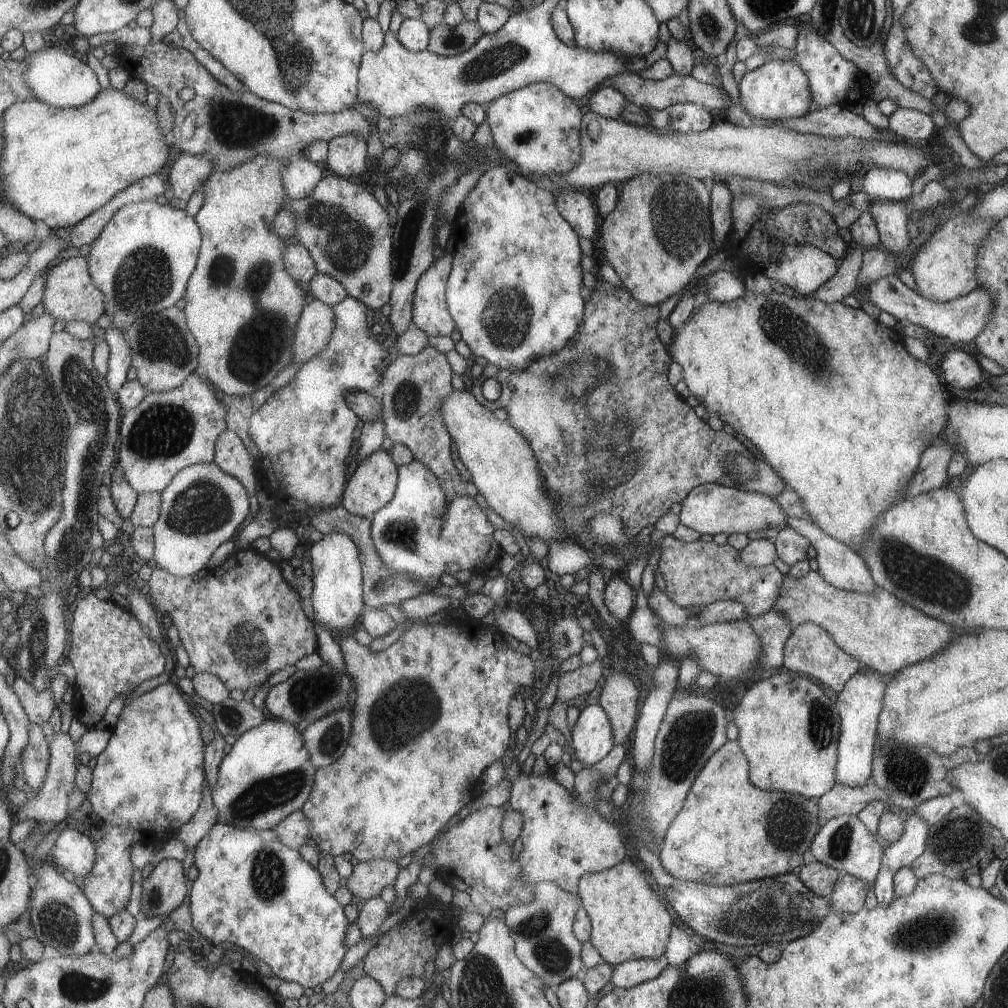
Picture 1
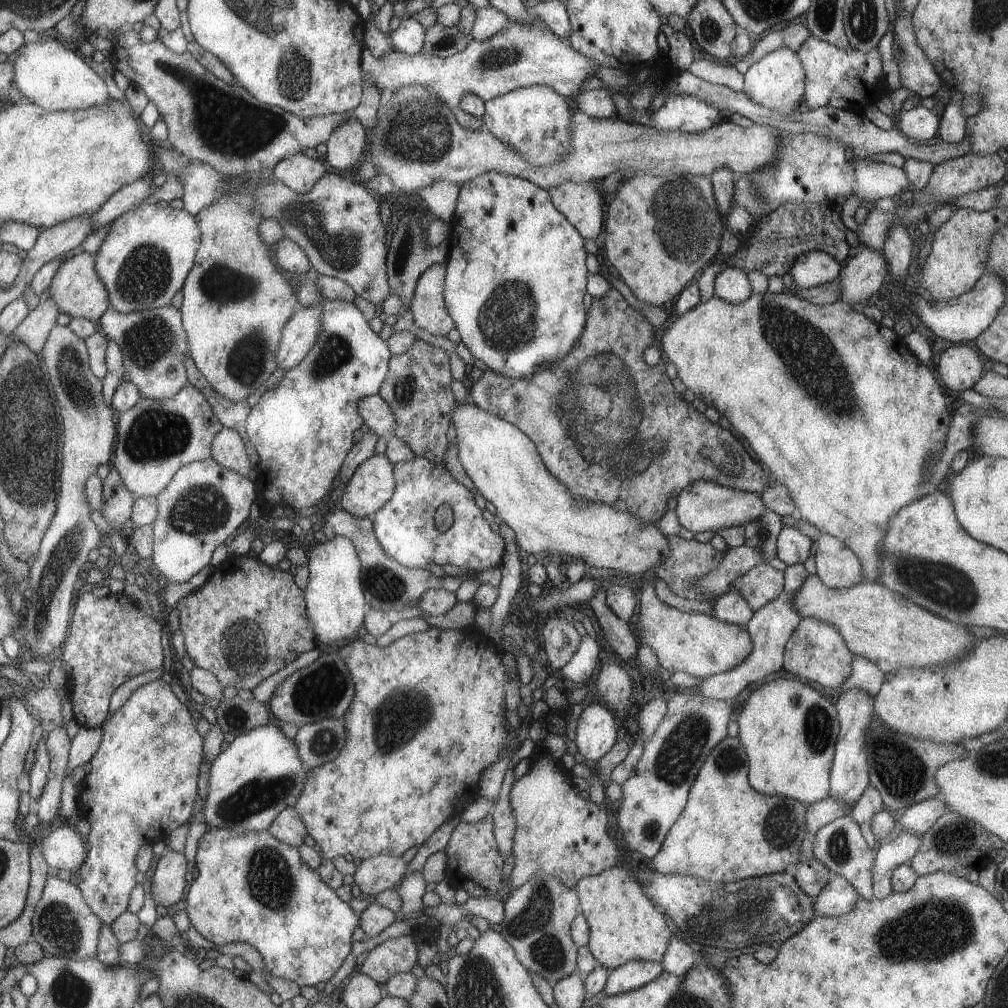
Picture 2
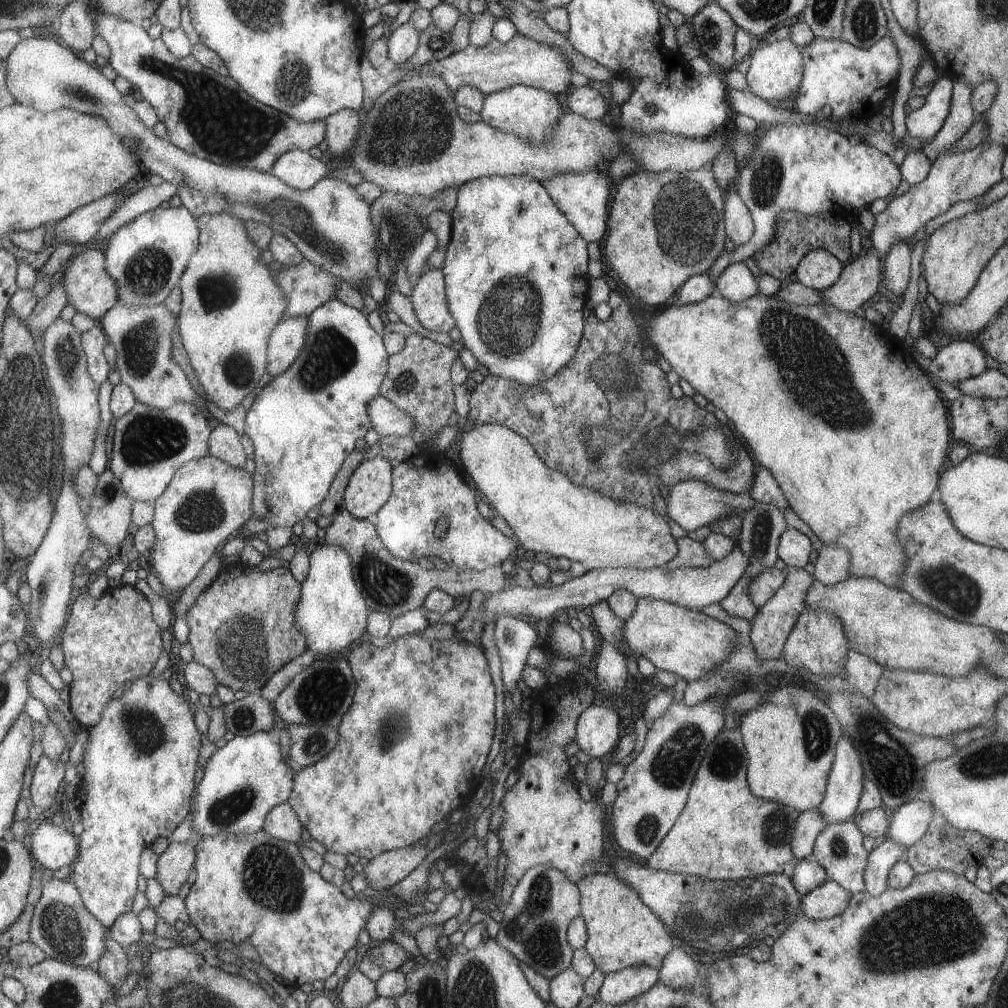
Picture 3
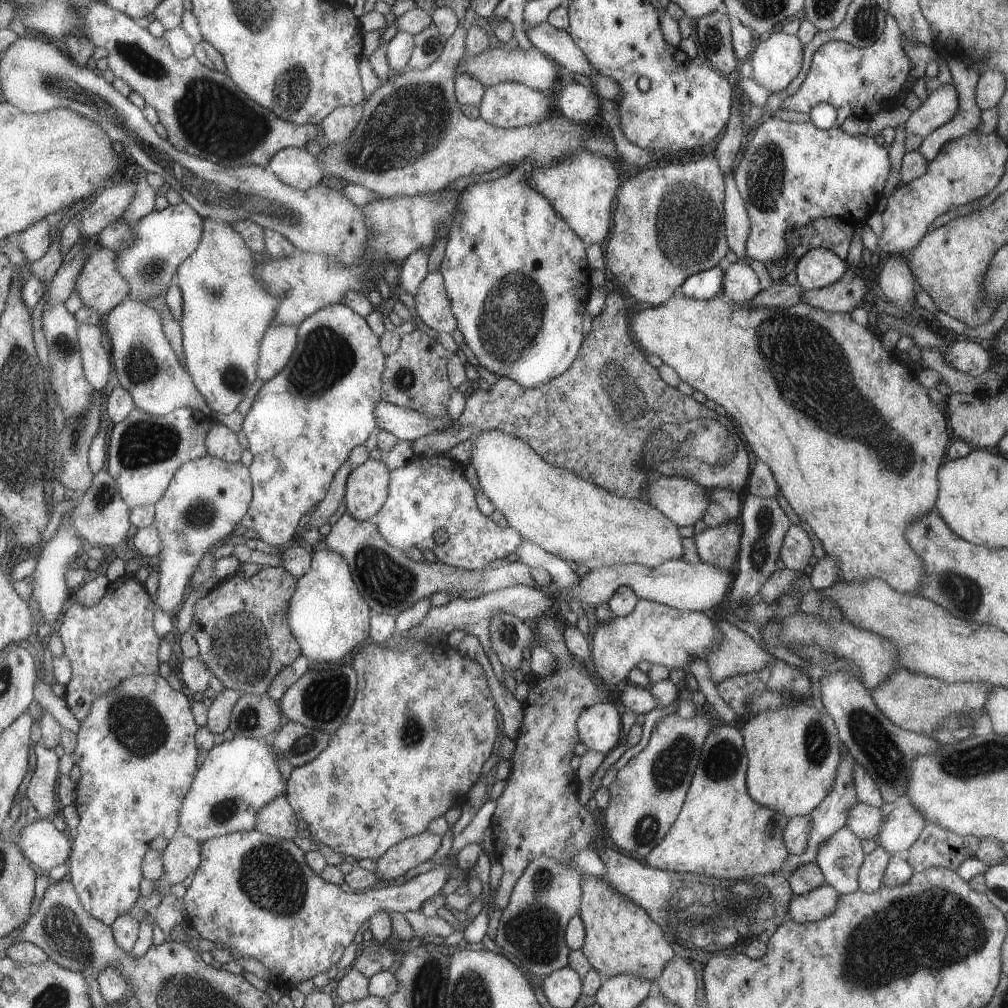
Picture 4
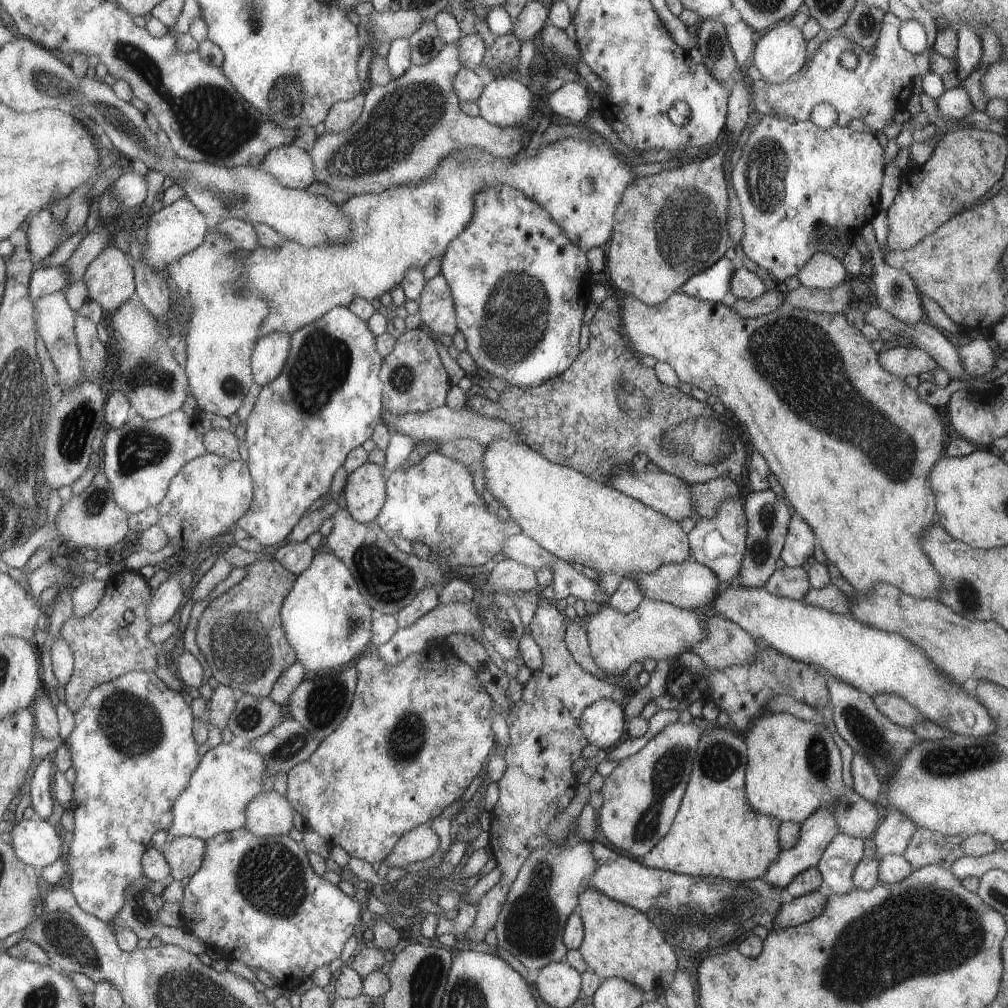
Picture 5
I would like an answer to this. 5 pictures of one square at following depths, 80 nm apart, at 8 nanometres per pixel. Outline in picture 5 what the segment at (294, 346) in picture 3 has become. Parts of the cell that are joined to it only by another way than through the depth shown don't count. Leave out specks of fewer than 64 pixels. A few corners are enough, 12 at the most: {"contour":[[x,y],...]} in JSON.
{"contour":[[290,334],[258,337],[253,382],[268,385],[284,367]]}

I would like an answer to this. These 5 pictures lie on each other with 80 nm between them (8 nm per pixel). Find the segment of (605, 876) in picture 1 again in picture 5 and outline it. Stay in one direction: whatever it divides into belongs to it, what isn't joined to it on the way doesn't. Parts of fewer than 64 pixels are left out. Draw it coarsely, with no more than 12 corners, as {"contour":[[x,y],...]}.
{"contour":[[586,885],[578,951],[661,1000],[677,958],[646,914]]}

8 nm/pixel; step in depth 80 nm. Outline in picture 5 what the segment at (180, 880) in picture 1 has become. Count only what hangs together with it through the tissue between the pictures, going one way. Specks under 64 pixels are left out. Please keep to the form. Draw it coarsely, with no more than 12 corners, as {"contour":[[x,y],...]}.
{"contour":[[181,835],[161,853],[173,881],[202,866],[206,841]]}

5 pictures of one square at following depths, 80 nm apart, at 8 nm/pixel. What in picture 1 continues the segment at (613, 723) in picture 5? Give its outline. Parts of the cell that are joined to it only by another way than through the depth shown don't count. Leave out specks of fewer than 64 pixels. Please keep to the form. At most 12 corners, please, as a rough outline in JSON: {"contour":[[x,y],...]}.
{"contour":[[599,704],[580,705],[569,745],[583,767],[606,757],[614,730]]}

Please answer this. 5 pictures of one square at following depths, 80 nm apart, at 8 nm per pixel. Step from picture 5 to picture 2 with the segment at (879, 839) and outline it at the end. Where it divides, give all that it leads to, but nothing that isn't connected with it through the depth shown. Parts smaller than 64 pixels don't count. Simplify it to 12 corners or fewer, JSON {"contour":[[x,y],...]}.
{"contour":[[941,796],[905,808],[897,832],[922,836],[947,811]]}

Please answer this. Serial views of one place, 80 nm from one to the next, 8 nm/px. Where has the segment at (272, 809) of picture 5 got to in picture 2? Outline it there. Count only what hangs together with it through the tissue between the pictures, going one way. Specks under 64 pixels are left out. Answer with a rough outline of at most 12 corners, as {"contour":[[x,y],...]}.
{"contour":[[287,806],[267,831],[278,842],[297,847],[306,826],[293,807]]}

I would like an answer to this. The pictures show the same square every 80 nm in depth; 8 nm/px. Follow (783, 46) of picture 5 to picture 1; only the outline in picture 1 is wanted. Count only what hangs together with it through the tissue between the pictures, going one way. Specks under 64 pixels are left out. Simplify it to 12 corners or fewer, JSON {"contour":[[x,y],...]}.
{"contour":[[793,60],[746,72],[740,105],[754,123],[803,117],[809,80]]}

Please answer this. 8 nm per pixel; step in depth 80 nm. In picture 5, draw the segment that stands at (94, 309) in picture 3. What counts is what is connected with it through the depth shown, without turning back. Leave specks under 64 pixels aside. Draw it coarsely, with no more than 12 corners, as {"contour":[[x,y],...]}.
{"contour":[[109,244],[87,267],[88,298],[116,311],[136,293],[138,267]]}

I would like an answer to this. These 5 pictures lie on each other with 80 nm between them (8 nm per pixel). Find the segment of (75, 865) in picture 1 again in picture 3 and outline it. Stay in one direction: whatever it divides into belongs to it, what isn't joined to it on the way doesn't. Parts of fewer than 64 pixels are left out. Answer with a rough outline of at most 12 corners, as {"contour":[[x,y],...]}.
{"contour":[[43,823],[25,840],[36,862],[53,871],[80,857],[68,824]]}

